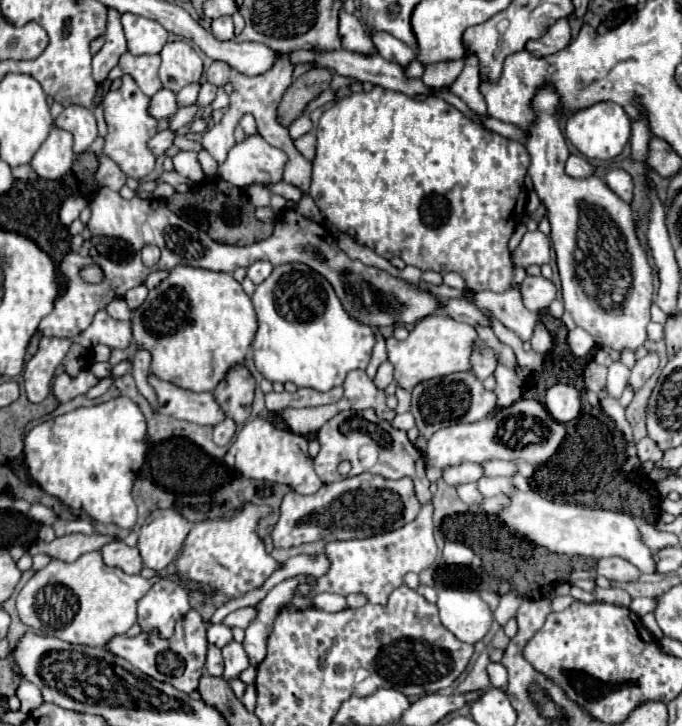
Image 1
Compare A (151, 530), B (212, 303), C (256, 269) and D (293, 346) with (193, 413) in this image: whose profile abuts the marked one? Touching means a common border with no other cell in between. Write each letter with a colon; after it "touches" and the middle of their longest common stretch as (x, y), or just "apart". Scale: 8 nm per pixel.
A: apart
B: touches (178, 386)
C: apart
D: apart

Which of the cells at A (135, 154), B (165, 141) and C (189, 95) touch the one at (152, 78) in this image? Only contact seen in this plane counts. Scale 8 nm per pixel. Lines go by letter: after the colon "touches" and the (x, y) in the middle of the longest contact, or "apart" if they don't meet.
A: touches (137, 85)
B: apart
C: apart

